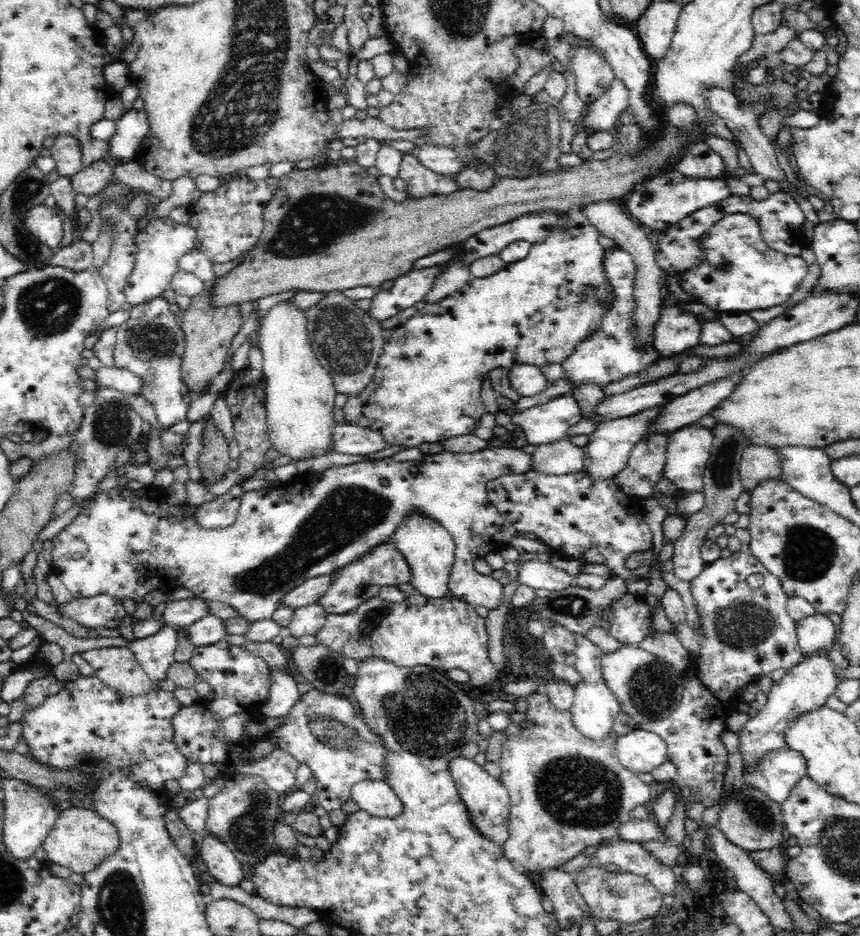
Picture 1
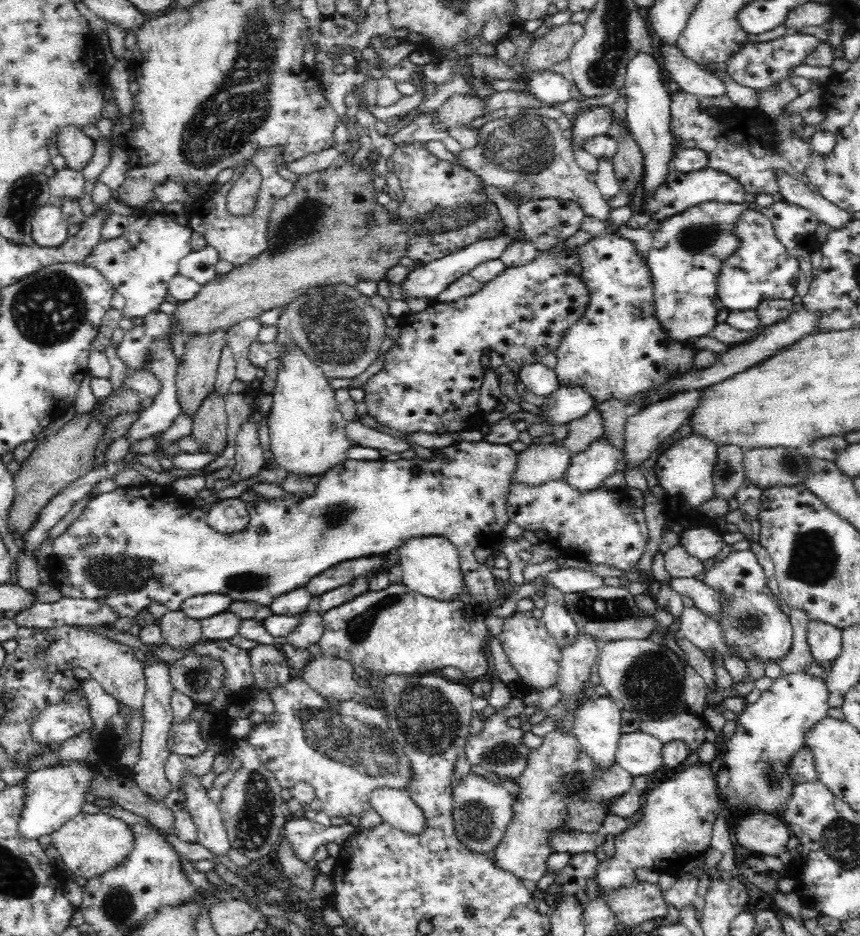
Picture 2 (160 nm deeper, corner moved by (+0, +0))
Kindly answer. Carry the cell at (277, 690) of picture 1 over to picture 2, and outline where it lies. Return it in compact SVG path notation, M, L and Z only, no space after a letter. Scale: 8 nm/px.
M261 644L247 651L257 688L268 690L285 685L293 675L280 646Z

